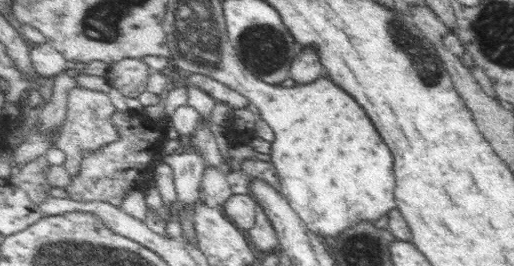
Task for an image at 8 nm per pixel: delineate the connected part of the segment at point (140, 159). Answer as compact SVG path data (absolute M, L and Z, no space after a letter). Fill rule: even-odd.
M115 111L111 117L112 126L118 130L119 138L116 142L100 148L99 151L84 152L82 156L82 164L80 164L80 173L72 176L72 182L68 186L64 186L68 198L74 201L102 201L113 204L121 208L121 204L129 189L137 190L141 185L149 185L150 182L157 177L156 167L160 160L161 144L165 141L165 130L162 123L150 122L141 112Z

